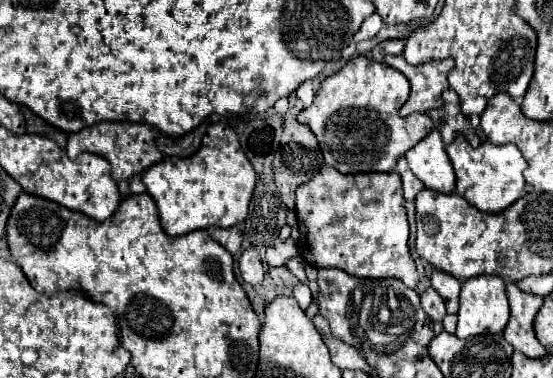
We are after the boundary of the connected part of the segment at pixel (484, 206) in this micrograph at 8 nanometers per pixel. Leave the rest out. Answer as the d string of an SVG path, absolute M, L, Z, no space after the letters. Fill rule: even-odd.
M456 135L456 139L446 145L446 153L456 171L456 193L462 195L476 209L486 213L498 213L524 195L522 171L526 169L526 159L516 145L482 143L474 149L464 139L464 135Z

